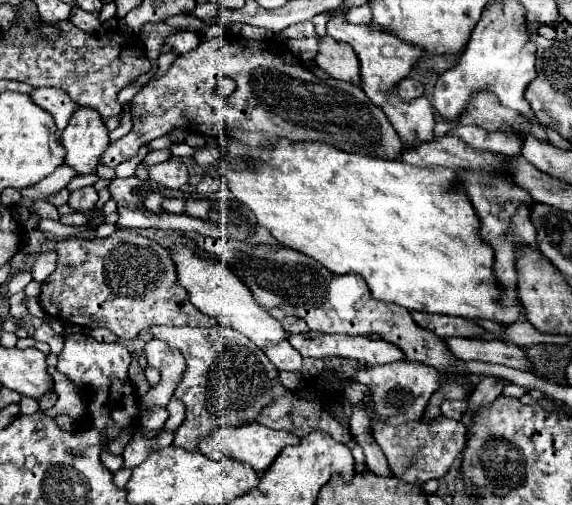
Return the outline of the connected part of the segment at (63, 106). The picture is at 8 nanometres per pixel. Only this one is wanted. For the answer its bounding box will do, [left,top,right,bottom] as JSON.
[30,88,80,132]

